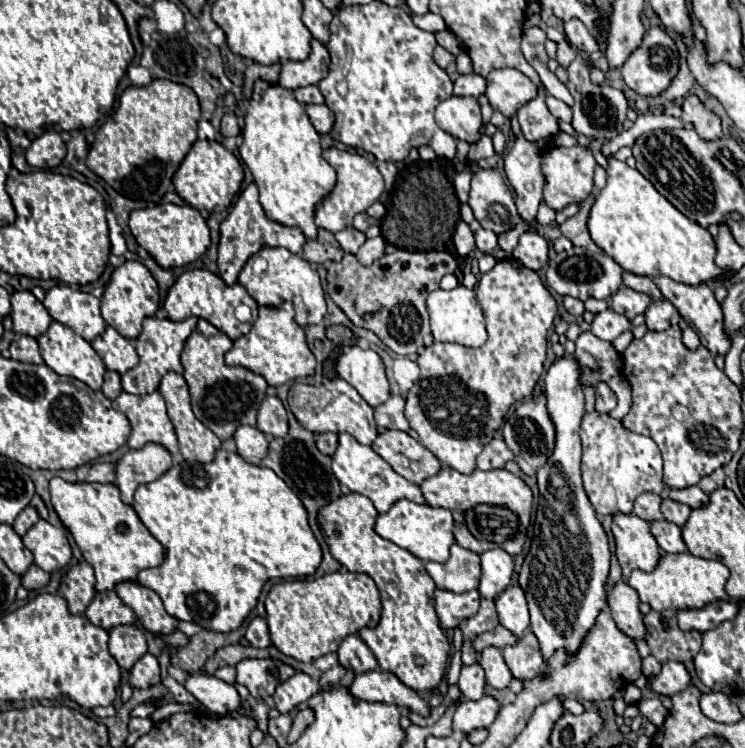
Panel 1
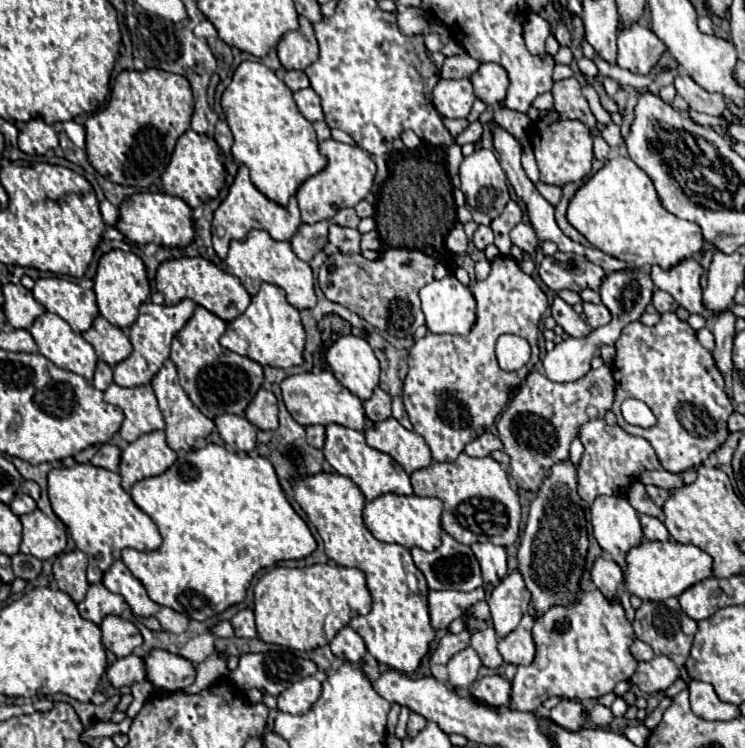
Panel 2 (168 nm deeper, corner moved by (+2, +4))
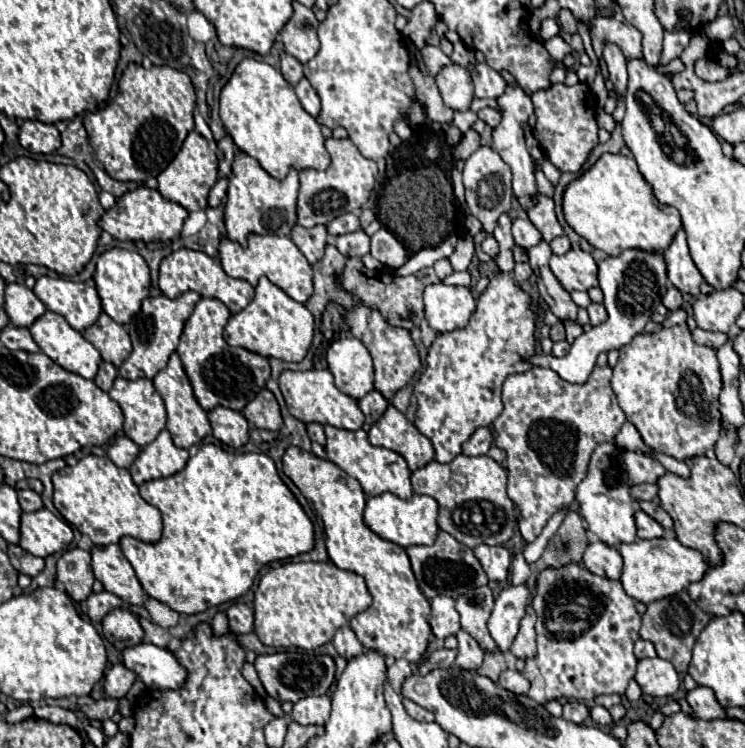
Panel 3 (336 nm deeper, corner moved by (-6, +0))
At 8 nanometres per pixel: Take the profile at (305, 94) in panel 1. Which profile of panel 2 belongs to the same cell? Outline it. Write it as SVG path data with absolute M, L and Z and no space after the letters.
M291 70L291 72L285 72L283 74L283 82L293 90L303 90L303 88L309 88L309 78L305 76L305 72L299 72L299 70Z

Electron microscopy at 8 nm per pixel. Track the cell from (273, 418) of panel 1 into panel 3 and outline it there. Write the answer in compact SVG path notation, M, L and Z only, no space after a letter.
M263 388L243 410L241 414L257 428L265 428L265 430L279 430L283 426L281 420L281 412L279 412L279 404L275 400L275 396Z

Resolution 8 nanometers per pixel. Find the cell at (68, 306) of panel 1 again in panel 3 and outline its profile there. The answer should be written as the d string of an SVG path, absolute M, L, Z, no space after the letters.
M37 278L33 292L45 304L45 308L61 314L75 330L83 332L101 314L101 300L97 290L65 278Z

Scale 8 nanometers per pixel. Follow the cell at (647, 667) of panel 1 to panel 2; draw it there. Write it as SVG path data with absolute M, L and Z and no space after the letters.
M635 640L633 642L633 646L631 646L631 654L633 654L633 658L637 660L637 662L649 662L649 660L653 660L653 650L649 648L649 644L645 644L645 642L641 642L641 640Z

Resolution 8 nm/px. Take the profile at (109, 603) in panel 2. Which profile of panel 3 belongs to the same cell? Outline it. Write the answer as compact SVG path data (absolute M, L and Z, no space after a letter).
M101 592L101 594L91 594L85 602L83 602L83 610L85 614L91 618L91 622L101 622L103 616L113 610L113 608L121 608L123 602L121 598L117 598L111 592Z

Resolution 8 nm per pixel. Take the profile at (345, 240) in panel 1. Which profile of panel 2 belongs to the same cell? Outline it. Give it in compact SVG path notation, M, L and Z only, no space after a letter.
M339 224L329 226L329 242L337 246L343 254L357 254L359 252L359 240L361 234L353 228L345 228Z

